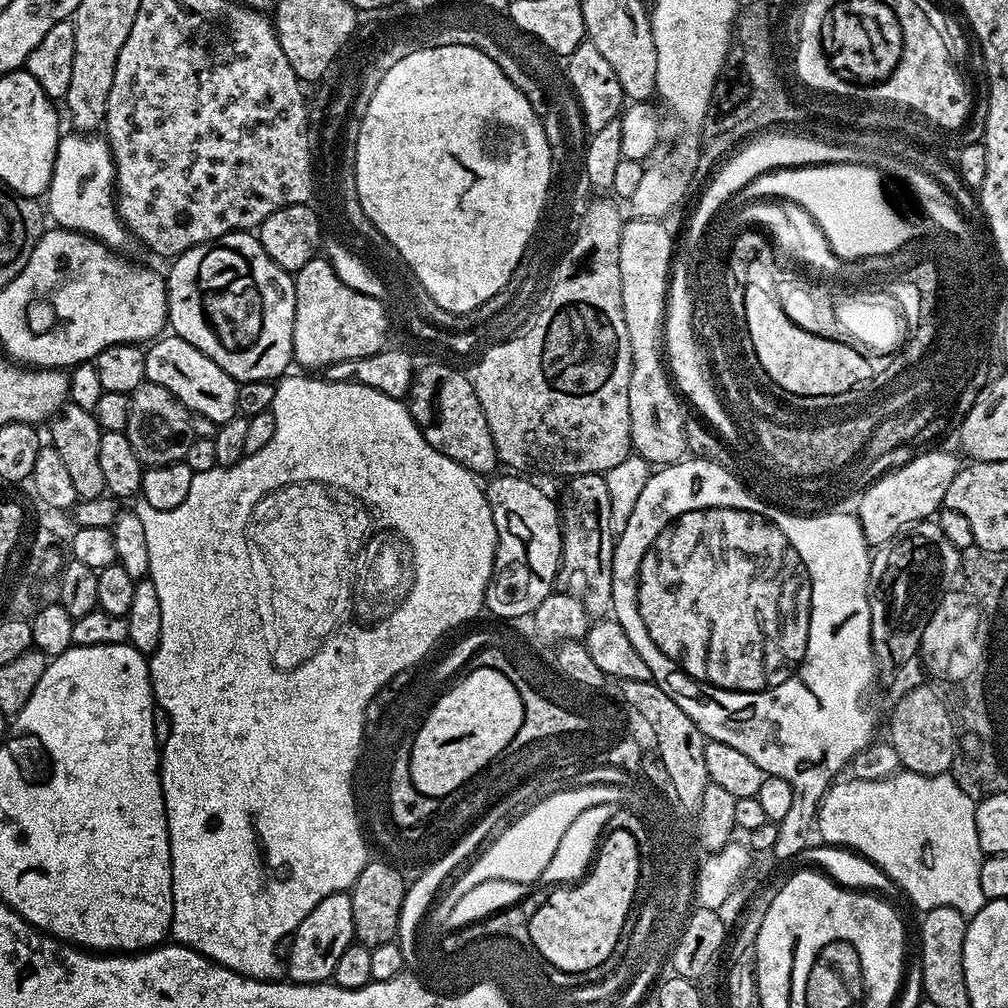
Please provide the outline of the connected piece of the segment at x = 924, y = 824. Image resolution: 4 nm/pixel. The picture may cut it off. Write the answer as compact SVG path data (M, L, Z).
M901 770L885 780L844 779L833 784L818 804L820 836L825 845L858 852L877 864L920 910L953 908L966 918L974 917L982 910L986 901L980 881L982 853L976 829L977 801L969 798L951 775L927 776Z

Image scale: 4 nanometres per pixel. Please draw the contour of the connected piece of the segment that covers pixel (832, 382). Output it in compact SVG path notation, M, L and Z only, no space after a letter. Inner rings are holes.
M748 284L744 289L745 316L750 338L766 374L784 391L813 398L816 395L836 395L850 390L868 376L865 355L858 348L830 337L815 336L790 320L771 291L760 284Z

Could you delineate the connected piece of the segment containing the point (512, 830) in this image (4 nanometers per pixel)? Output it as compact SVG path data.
M610 782L564 788L548 797L552 804L543 804L539 800L533 809L526 810L517 820L512 821L507 829L495 837L497 840L489 842L488 849L484 853L480 852L464 868L468 876L464 877L456 888L453 888L448 897L445 897L440 908L437 908L436 921L441 921L443 917L448 916L453 901L456 901L457 897L466 892L468 888L472 888L472 885L491 880L518 882L525 886L535 885L535 880L539 881L543 877L550 858L554 858L554 850L558 850L558 842L562 842L562 834L566 834L566 830L570 830L570 822L574 822L574 818L578 818L578 814L582 814L582 810L590 810L590 806L602 806L603 804L625 805L628 800L625 789L623 787L620 789L618 785L610 784Z

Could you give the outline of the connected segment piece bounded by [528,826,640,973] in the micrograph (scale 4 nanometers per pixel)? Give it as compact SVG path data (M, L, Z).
M629 827L615 828L601 839L587 876L575 884L553 887L528 922L535 952L560 972L588 971L613 959L612 951L625 935L637 899L639 850Z

